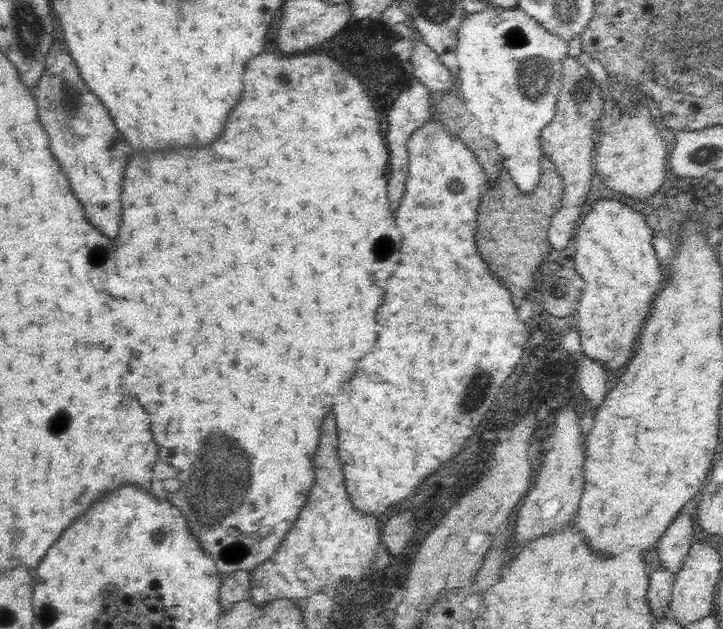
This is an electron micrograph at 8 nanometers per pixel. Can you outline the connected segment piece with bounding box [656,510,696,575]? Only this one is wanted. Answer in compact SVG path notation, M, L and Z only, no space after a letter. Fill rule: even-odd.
M682 510L682 514L666 530L668 536L664 534L660 538L656 550L666 571L675 575L682 569L693 541L695 526L692 518L686 516L686 510Z

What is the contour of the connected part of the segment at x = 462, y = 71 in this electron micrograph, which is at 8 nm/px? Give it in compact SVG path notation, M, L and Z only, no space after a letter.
M494 6L478 14L466 13L458 29L456 49L459 76L457 90L463 105L480 121L480 132L496 144L511 179L522 192L533 191L540 182L541 130L554 118L558 93L563 85L562 65L568 55L568 42L550 34L519 6L499 10Z

